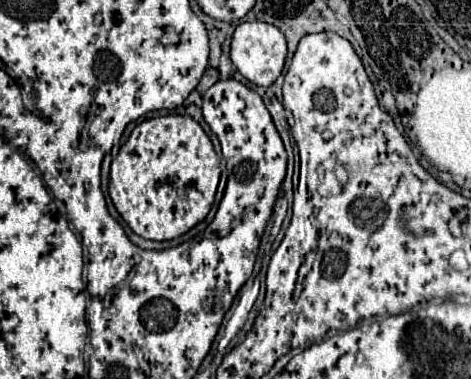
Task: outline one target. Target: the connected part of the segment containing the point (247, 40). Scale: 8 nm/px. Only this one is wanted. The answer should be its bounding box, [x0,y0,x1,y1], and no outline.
[230,21,286,87]

